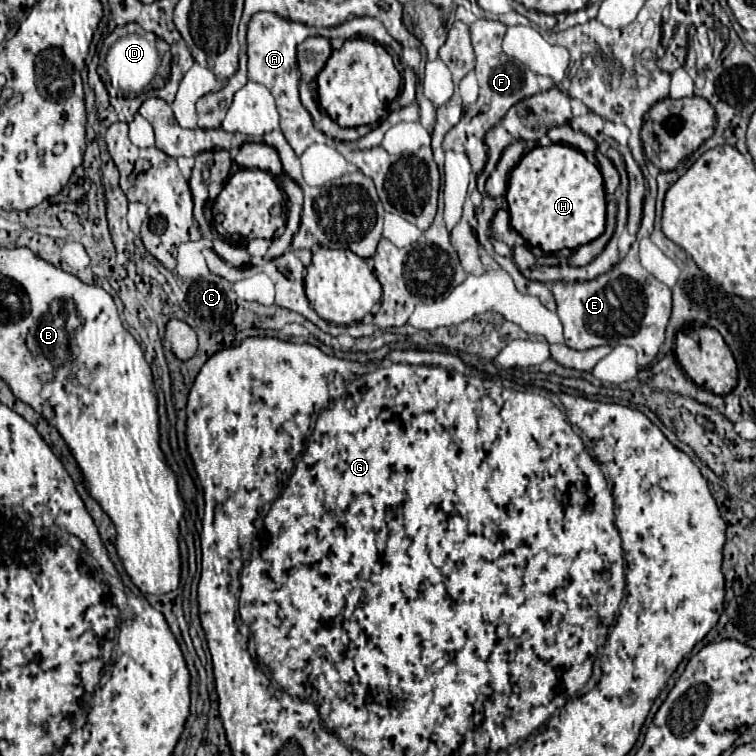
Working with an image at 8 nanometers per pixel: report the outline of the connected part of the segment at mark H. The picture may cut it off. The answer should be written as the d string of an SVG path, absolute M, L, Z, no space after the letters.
M553 143L549 147L535 147L515 165L509 179L507 203L513 229L531 245L541 247L545 253L557 253L561 249L577 249L593 239L597 239L605 231L605 187L601 171L587 161L587 157L569 147Z

